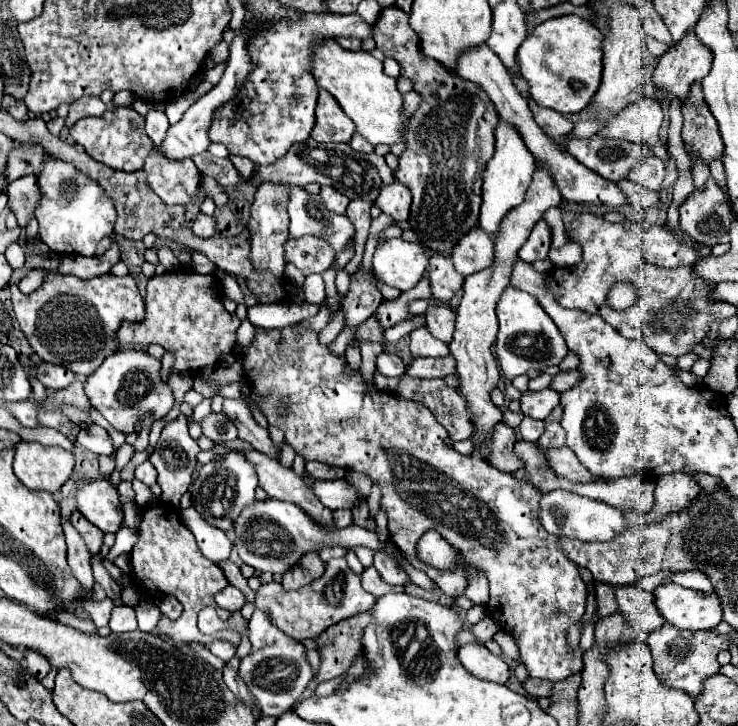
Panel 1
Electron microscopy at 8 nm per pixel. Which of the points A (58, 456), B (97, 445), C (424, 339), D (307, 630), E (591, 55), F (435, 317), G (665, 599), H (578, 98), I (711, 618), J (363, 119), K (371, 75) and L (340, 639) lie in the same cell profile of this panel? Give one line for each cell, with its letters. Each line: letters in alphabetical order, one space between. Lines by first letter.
A
B
C
D
E H
F
G I
J K
L

